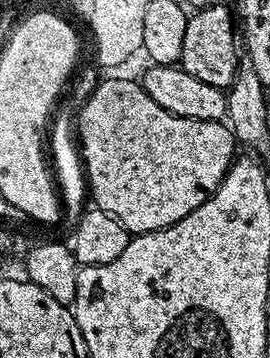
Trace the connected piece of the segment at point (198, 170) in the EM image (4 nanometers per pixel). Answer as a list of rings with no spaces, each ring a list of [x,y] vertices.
[[[102,78],[97,88],[89,97],[80,104],[81,112],[75,115],[75,131],[79,136],[80,156],[84,164],[84,174],[87,180],[88,194],[93,197],[92,202],[99,209],[103,209],[111,217],[115,217],[133,235],[146,235],[148,231],[162,231],[164,227],[175,225],[187,217],[203,201],[207,201],[215,193],[215,189],[223,181],[223,177],[228,173],[229,166],[233,164],[235,156],[239,151],[239,144],[233,138],[233,132],[224,122],[221,121],[199,121],[191,117],[179,117],[175,113],[167,113],[163,105],[155,105],[151,97],[142,89],[140,82],[129,79],[107,79]]]

